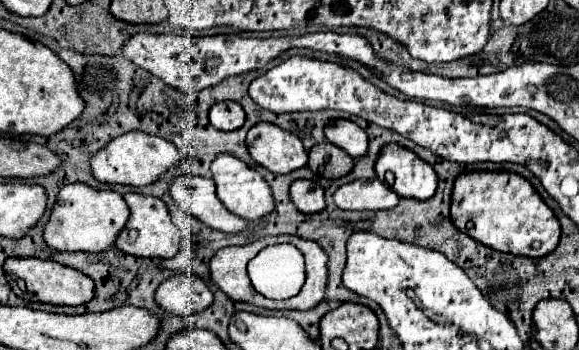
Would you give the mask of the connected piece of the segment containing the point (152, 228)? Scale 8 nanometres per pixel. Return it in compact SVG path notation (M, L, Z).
M133 192L125 194L123 200L127 200L127 206L131 210L129 224L125 226L125 230L137 230L137 240L135 242L127 242L125 236L119 236L115 248L123 250L127 254L133 254L133 256L141 256L141 258L147 258L147 256L171 258L171 256L175 256L177 250L179 250L181 232L171 222L171 216L167 212L167 206L159 198L155 198L155 196L143 196L143 194L133 194Z

